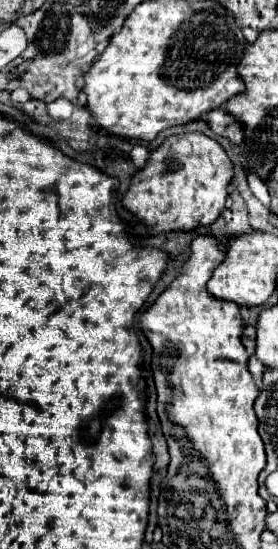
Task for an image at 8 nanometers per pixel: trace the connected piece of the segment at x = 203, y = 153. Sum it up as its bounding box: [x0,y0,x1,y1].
[123,132,233,232]

